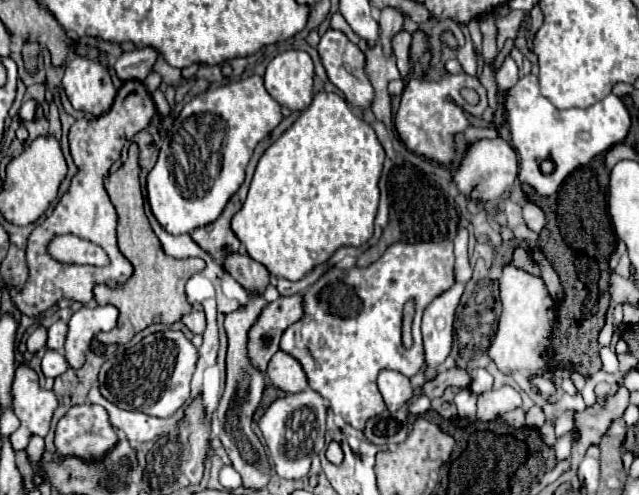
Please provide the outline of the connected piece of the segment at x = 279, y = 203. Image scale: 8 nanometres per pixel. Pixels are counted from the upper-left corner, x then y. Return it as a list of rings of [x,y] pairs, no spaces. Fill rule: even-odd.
[[[319,92],[295,124],[281,134],[261,156],[243,208],[233,216],[231,228],[247,246],[247,254],[267,266],[277,278],[301,280],[315,266],[325,264],[341,246],[363,246],[373,236],[373,218],[379,202],[379,176],[385,150],[373,128],[363,122],[337,94]]]

